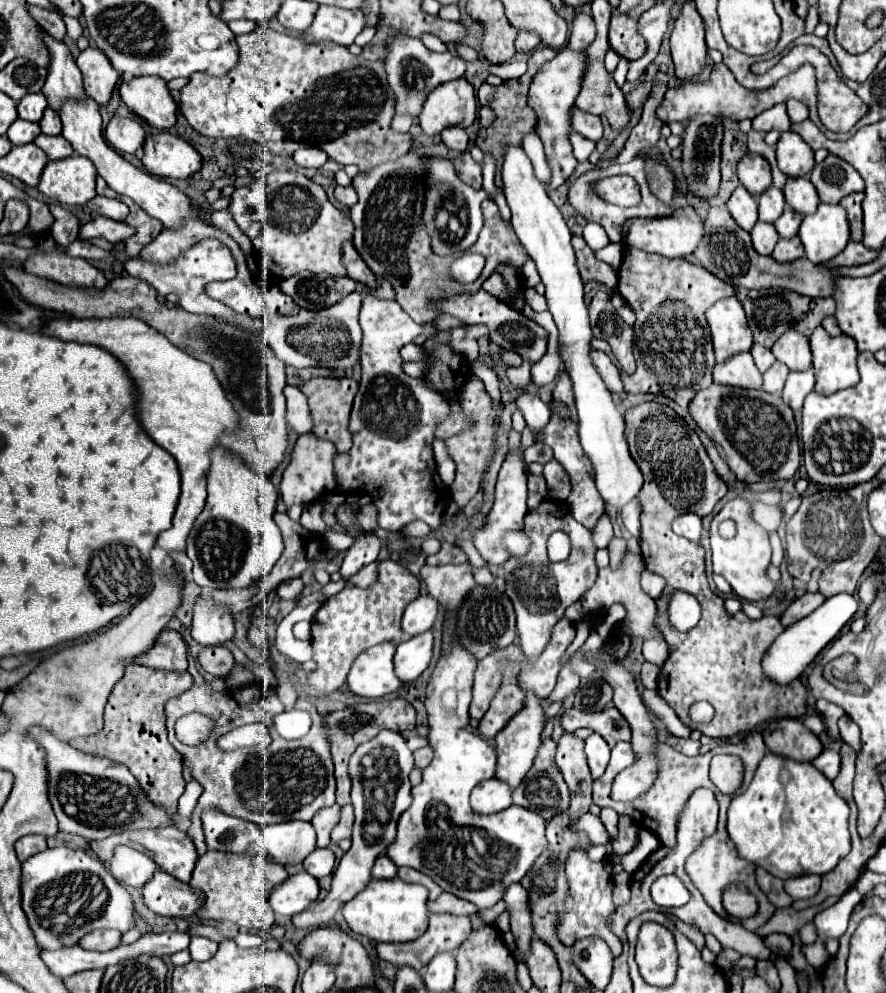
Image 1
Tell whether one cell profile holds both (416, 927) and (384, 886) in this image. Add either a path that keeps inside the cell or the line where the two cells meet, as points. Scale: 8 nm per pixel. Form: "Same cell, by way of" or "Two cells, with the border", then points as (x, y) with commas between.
Same cell, by way of (400, 907)

